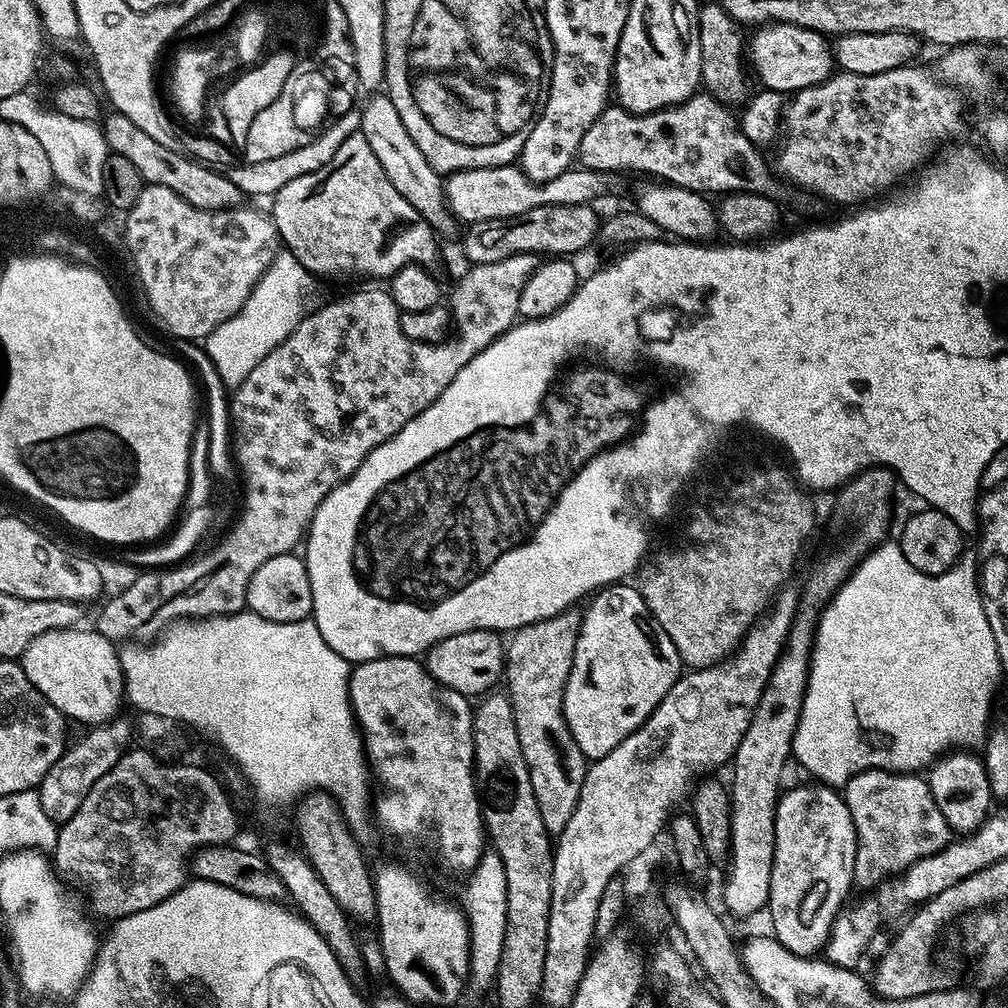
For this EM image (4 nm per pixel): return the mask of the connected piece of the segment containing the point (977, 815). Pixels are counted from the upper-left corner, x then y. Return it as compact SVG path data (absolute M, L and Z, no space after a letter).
M949 751L935 761L926 772L930 794L934 798L938 810L942 810L942 818L946 818L946 822L956 834L975 832L993 811L994 797L990 790L983 759L977 753L975 756L972 752L975 751Z

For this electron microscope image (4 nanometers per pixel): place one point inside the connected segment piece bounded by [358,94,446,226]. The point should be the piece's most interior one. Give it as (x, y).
(379, 122)

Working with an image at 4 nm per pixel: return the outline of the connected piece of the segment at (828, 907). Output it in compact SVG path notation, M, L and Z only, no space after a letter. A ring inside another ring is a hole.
M813 784L814 786L798 786L790 791L788 789L777 799L776 816L775 816L775 852L771 862L769 898L766 905L766 913L772 919L771 935L776 937L776 940L782 946L786 946L786 950L790 950L795 956L805 958L815 957L817 954L825 951L828 939L832 933L832 927L840 913L844 911L849 903L848 895L851 894L852 888L855 885L854 862L857 858L857 832L853 824L852 815L849 812L849 807L844 802L843 795L829 785Z

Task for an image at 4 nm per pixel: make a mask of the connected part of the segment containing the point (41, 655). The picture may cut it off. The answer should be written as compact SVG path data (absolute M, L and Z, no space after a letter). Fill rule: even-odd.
M63 628L47 631L29 642L20 657L28 680L64 717L95 726L107 723L122 704L123 672L115 643L93 629Z

